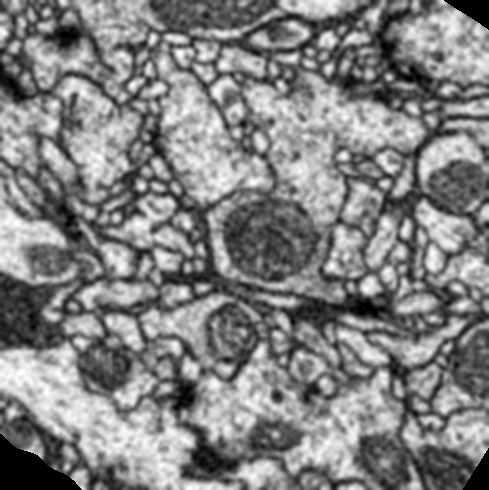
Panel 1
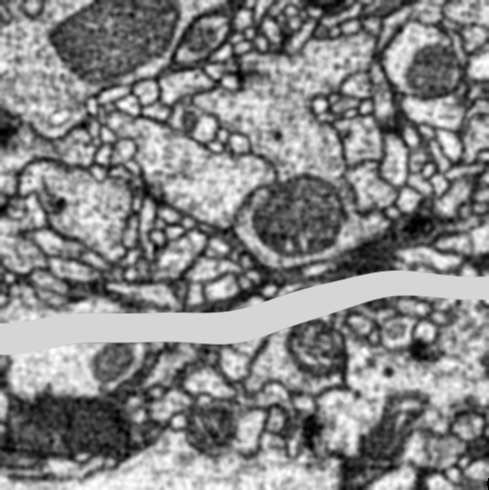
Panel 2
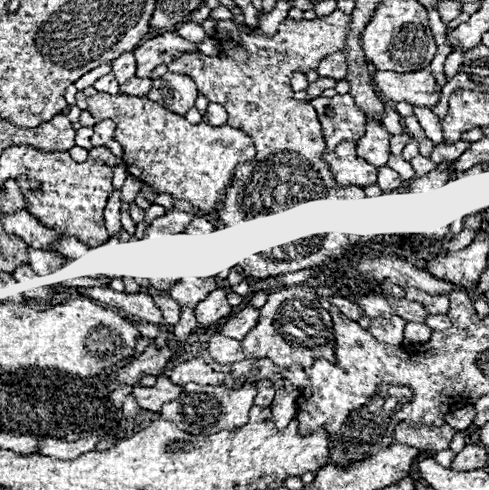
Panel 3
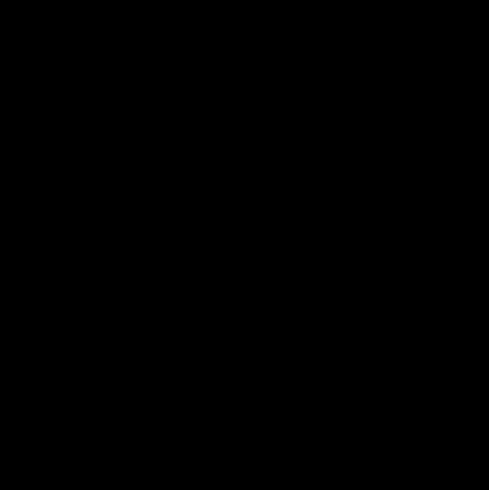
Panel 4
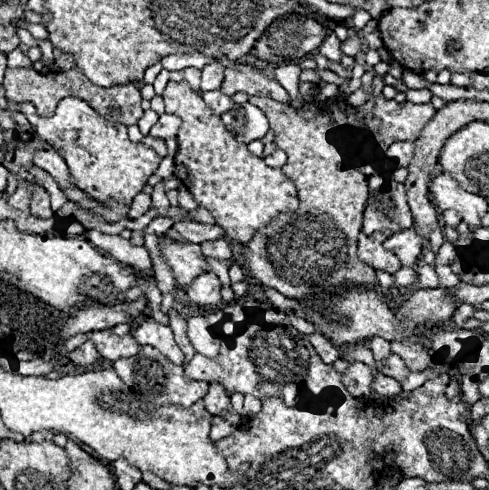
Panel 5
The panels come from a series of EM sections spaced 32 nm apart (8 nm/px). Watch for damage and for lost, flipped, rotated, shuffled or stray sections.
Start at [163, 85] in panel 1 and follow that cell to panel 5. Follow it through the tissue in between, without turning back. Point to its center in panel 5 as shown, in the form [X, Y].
[169, 127]

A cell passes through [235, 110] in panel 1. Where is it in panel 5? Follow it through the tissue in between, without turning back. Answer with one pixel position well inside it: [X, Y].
[244, 123]

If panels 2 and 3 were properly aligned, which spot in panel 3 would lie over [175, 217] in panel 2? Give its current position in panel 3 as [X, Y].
[155, 196]

